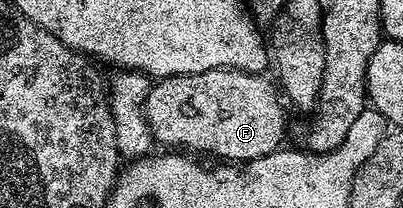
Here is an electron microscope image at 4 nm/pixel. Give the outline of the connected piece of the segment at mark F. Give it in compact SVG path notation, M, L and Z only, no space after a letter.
M218 67L192 75L171 75L151 84L151 91L143 108L149 121L152 140L156 144L164 143L167 149L182 149L187 153L204 151L207 155L216 155L219 161L245 163L248 159L265 157L280 150L283 130L287 119L283 116L281 91L274 82L267 80L263 73L235 71L231 67Z

